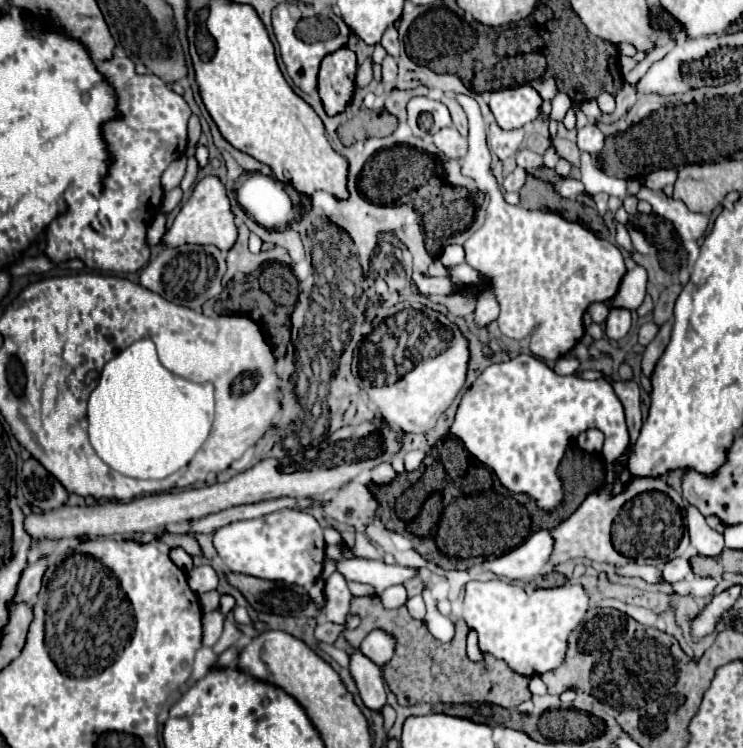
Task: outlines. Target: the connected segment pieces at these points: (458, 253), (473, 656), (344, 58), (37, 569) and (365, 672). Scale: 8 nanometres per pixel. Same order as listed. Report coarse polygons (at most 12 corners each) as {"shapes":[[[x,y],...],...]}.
{"shapes":[[[446,245],[440,255],[444,267],[456,267],[464,261],[460,245]],[[470,629],[467,636],[467,654],[470,660],[480,662],[477,634]],[[356,55],[324,57],[318,93],[328,115],[344,113],[356,91]],[[40,557],[22,573],[14,601],[32,601],[40,591],[48,557]],[[360,649],[350,673],[368,709],[382,709],[386,691],[380,667]]]}

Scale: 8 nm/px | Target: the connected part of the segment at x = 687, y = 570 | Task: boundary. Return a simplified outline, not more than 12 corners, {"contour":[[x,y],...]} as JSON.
{"contour":[[676,557],[664,567],[664,581],[674,583],[692,573],[686,557]]}

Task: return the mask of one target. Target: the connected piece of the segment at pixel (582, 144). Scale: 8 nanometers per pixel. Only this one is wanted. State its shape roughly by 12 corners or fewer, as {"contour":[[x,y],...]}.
{"contour":[[590,123],[578,129],[580,151],[600,153],[604,135]]}

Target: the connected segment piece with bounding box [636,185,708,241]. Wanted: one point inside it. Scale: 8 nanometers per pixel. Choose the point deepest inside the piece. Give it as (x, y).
(689, 225)

